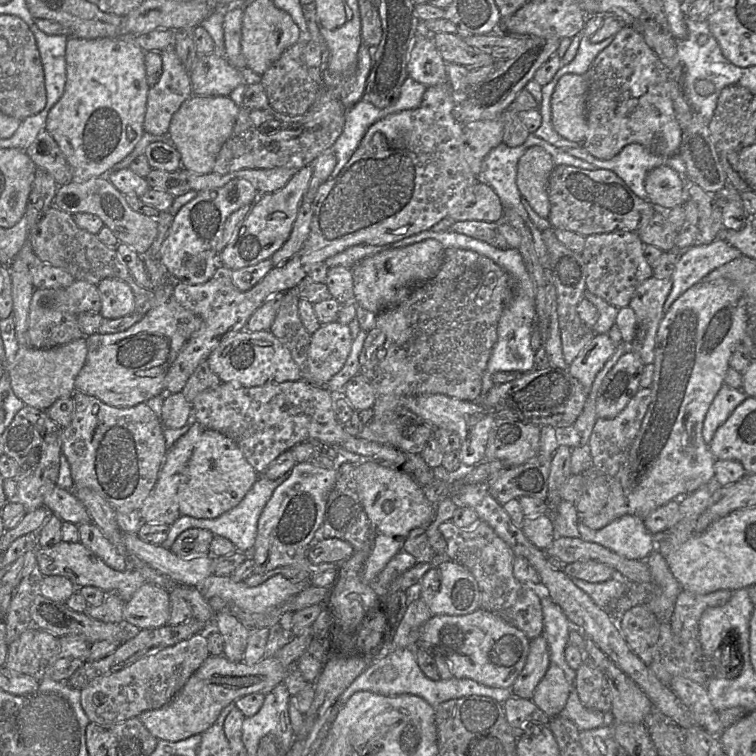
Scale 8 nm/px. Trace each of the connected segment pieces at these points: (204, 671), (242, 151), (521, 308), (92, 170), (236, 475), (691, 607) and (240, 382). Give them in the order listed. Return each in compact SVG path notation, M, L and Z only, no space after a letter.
M210 655L168 704L142 712L138 718L158 740L176 742L202 734L216 721L224 707L254 692L267 693L283 682L290 668L283 666L275 657L264 657L259 662L248 665L244 662L231 662L223 655Z
M324 88L320 99L315 99L302 120L282 123L262 110L239 108L238 116L229 138L221 147L213 173L225 175L243 169L271 169L285 167L299 170L333 146L343 130L347 109L333 94Z
M425 230L400 241L387 244L387 250L397 249L421 239L435 239L447 248L460 248L475 251L493 260L498 266L508 272L516 280L516 293L505 306L497 326L497 341L492 349L486 370L483 375L482 394L489 391L494 385L493 375L497 372L517 371L525 373L535 366L535 351L543 347L542 334L536 325L535 286L526 269L523 257L518 249L499 249L492 245L452 231L434 232Z
M136 35L81 39L68 37L66 43L66 84L64 93L50 109L45 130L53 137L71 167L74 181L106 177L113 167L129 155L142 138L147 96L145 51L134 42Z
M205 429L177 490L180 515L198 519L217 518L236 507L259 477L233 440L217 431Z
M681 589L670 620L673 634L683 641L698 638L702 613L709 607L726 604L731 595L732 591L726 589L707 594L695 594Z
M243 329L224 338L211 352L207 362L221 382L240 387L250 388L301 379L301 373L290 351L269 330L250 332Z

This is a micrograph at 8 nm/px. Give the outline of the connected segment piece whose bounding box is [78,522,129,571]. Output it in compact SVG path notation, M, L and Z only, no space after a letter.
M92 522L78 525L79 542L90 549L105 564L117 571L129 567L128 559L122 555L103 532Z

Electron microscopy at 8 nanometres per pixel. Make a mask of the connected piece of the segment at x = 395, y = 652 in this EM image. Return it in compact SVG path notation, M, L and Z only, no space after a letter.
M413 648L389 649L384 651L380 657L371 662L371 664L359 675L352 683L341 693L338 702L344 705L348 699L358 691L370 691L383 695L411 694L426 700L431 706L455 698L469 695L488 696L500 703L504 703L513 696L511 688L495 688L480 684L472 679L452 677L451 679L431 680L425 676L417 664Z

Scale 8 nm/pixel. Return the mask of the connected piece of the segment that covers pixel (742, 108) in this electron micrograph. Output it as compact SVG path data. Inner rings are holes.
M729 85L721 90L709 123L711 139L718 152L741 148L752 97L750 90L739 85Z

